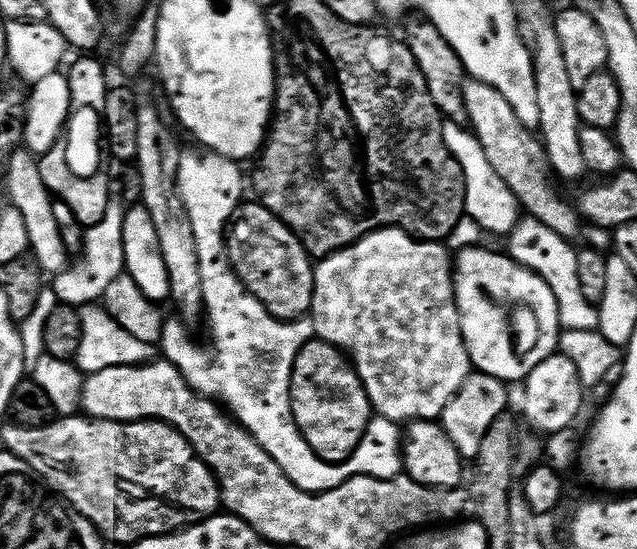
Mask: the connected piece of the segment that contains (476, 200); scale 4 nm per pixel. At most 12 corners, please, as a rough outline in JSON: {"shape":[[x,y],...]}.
{"shape":[[464,124],[442,138],[464,175],[467,219],[509,233],[522,209]]}

